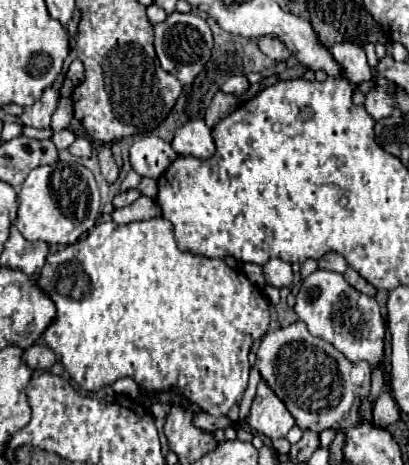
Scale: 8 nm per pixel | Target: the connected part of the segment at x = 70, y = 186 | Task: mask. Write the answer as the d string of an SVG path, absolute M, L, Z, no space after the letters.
M56 162L52 166L38 166L34 168L28 178L24 180L18 192L18 214L16 214L16 228L28 242L48 242L48 244L74 244L82 234L92 230L100 216L100 194L92 172L82 164L64 164Z

